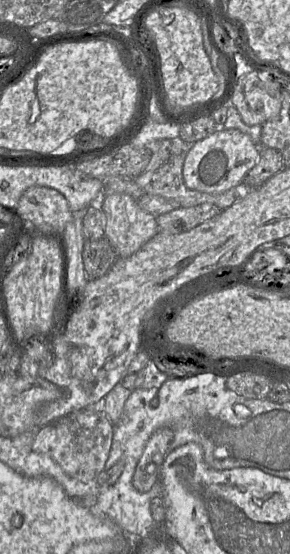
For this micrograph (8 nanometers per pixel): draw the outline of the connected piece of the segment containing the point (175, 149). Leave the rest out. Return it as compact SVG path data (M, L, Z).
M180 137L156 140L145 144L145 148L149 149L149 163L146 169L134 179L136 184L147 194L159 195L166 199L175 200L180 207L192 207L203 203L211 203L221 210L227 209L237 201L241 201L254 189L259 188L250 187L243 182L222 193L205 193L188 188L183 179L183 164L192 145L183 141Z

